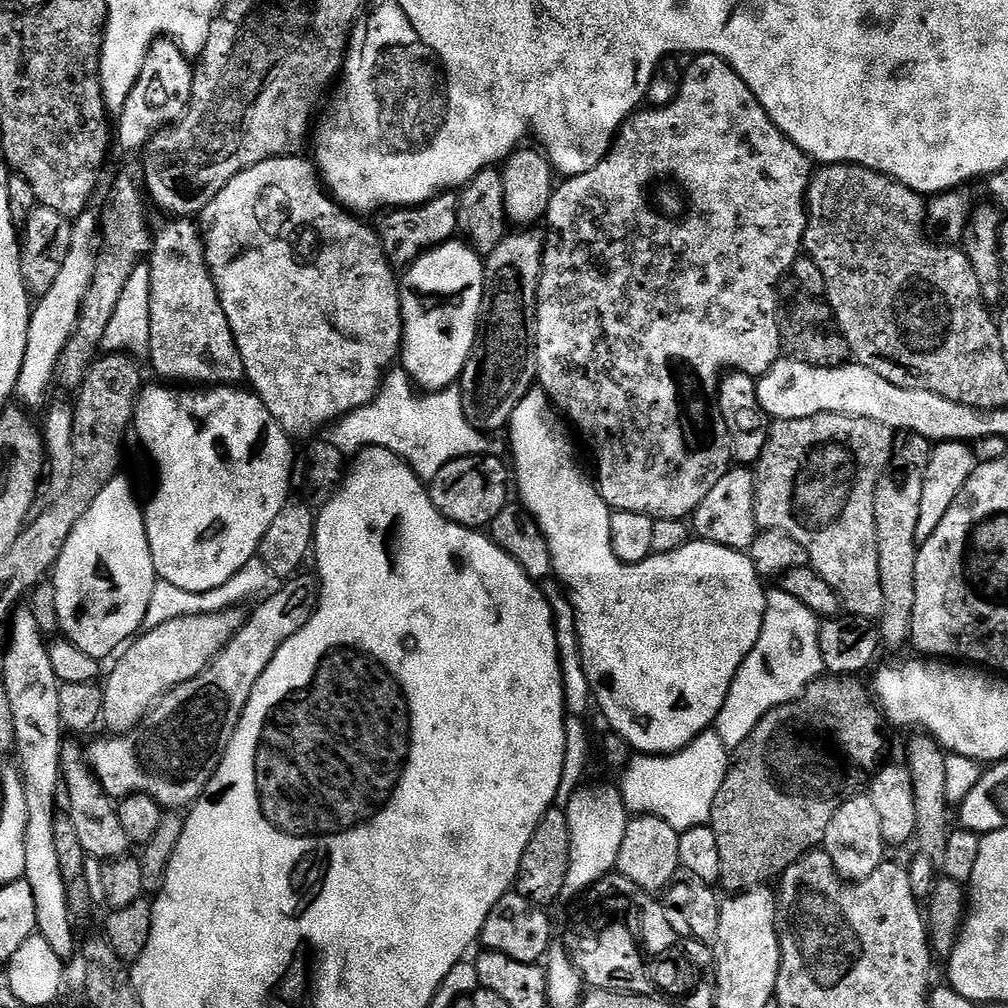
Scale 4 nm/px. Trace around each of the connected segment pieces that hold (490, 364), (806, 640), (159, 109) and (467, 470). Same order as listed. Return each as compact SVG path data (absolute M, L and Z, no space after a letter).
M512 230L504 237L502 242L498 242L497 248L484 260L484 293L482 294L482 306L480 307L480 321L476 323L476 341L468 355L466 366L462 370L458 387L462 398L462 410L464 417L470 421L479 432L493 434L509 427L512 422L512 415L522 402L522 398L534 387L536 380L536 299L538 298L538 282L540 281L540 271L542 270L542 258L544 257L544 238L536 230Z
M779 586L773 588L773 592L771 589L766 595L762 634L754 650L750 650L742 662L714 725L718 738L722 738L729 750L746 742L754 726L758 726L770 710L794 702L815 680L821 679L824 672L822 650L818 646L821 621L809 608L802 606L798 598L786 594Z
M161 38L149 46L138 78L134 82L134 88L130 90L130 96L126 98L126 106L122 106L122 110L118 113L120 125L117 128L115 125L114 128L115 139L116 136L120 139L120 144L126 151L139 153L155 132L159 132L160 129L166 128L183 118L184 111L190 106L190 98L192 97L193 71L194 68L189 57L184 56L172 40Z
M493 454L483 456L463 456L451 460L427 485L428 499L450 522L461 524L464 528L484 530L494 518L510 503L510 468Z

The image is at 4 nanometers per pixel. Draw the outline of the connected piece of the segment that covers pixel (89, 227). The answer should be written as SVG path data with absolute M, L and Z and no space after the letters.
M89 210L75 217L72 225L72 241L70 250L66 254L66 262L62 262L62 270L58 270L58 278L54 278L54 286L46 295L35 301L30 330L26 334L26 358L22 361L22 372L18 374L15 399L25 404L23 407L36 408L44 400L48 386L54 382L56 362L69 337L76 328L80 317L82 298L92 281L96 269L94 263L94 248L92 252L92 239L97 239L98 224L96 228L95 211Z

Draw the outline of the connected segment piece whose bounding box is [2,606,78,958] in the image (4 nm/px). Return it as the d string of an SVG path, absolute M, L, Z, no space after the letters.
M20 606L11 613L10 627L8 632L8 649L4 652L4 675L2 681L5 684L6 694L9 695L10 709L13 711L14 734L16 743L15 755L20 755L18 771L24 782L26 794L26 870L24 871L25 882L30 886L34 894L34 910L36 911L36 931L46 942L50 942L50 950L62 958L68 958L72 951L76 952L76 934L72 930L74 917L67 900L67 886L62 878L62 870L58 862L58 852L54 848L54 830L56 814L56 795L62 792L60 778L60 745L62 743L62 725L58 718L58 690L60 679L54 674L54 668L50 666L48 644L45 633L40 631L38 622L34 618L31 607Z

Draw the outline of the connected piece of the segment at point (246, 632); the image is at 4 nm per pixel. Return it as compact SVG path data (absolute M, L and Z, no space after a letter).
M304 575L281 583L284 585L273 596L265 595L204 672L161 696L132 731L87 745L89 765L108 796L148 796L165 810L184 810L196 803L222 762L258 678L276 651L312 615L318 588L311 575Z

